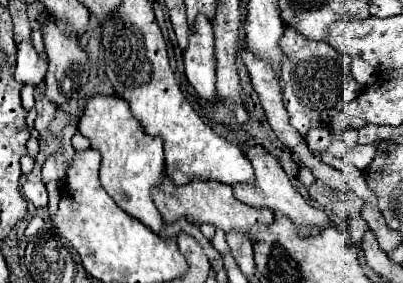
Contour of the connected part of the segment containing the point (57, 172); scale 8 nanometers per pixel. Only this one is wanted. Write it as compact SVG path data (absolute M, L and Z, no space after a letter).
M75 125L65 127L63 139L61 139L61 149L55 155L51 155L43 165L43 173L41 173L43 183L65 179L65 171L69 169L69 163L73 161L73 155L75 155L75 149L71 147L71 137L75 135L75 131L77 131Z

